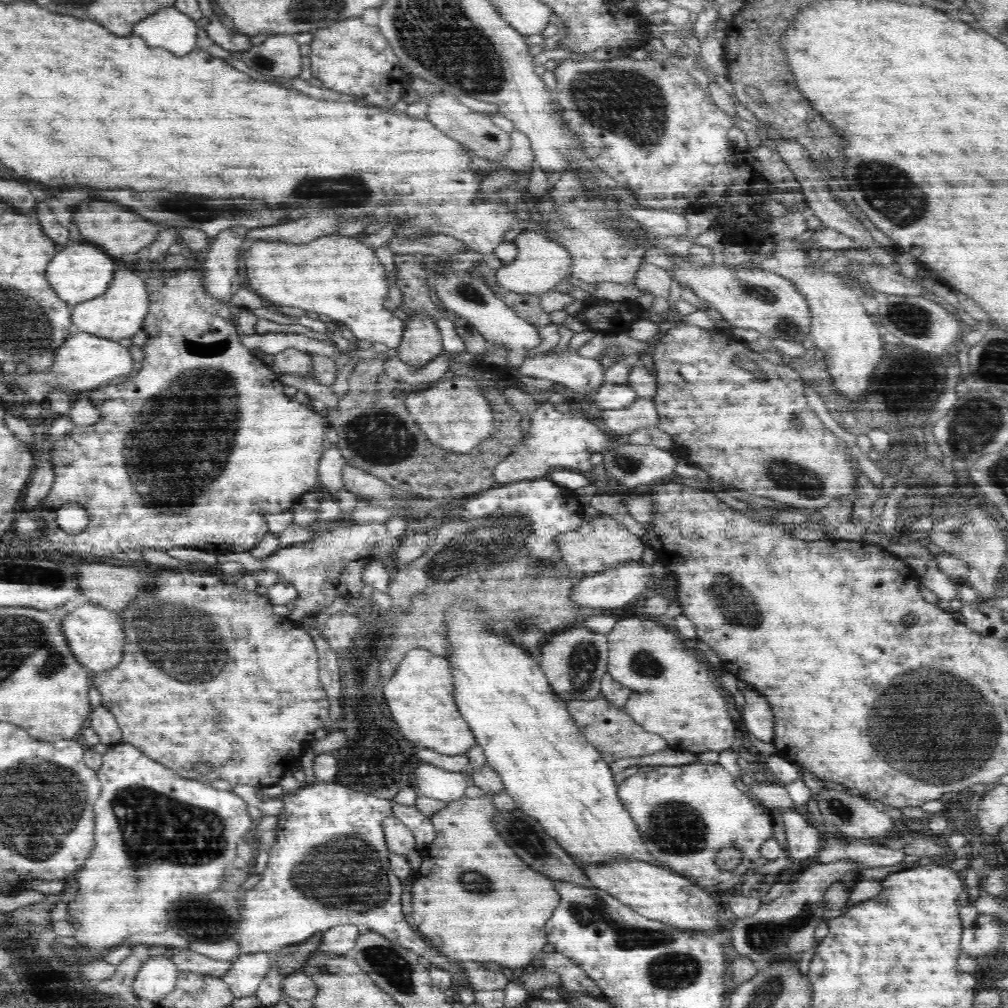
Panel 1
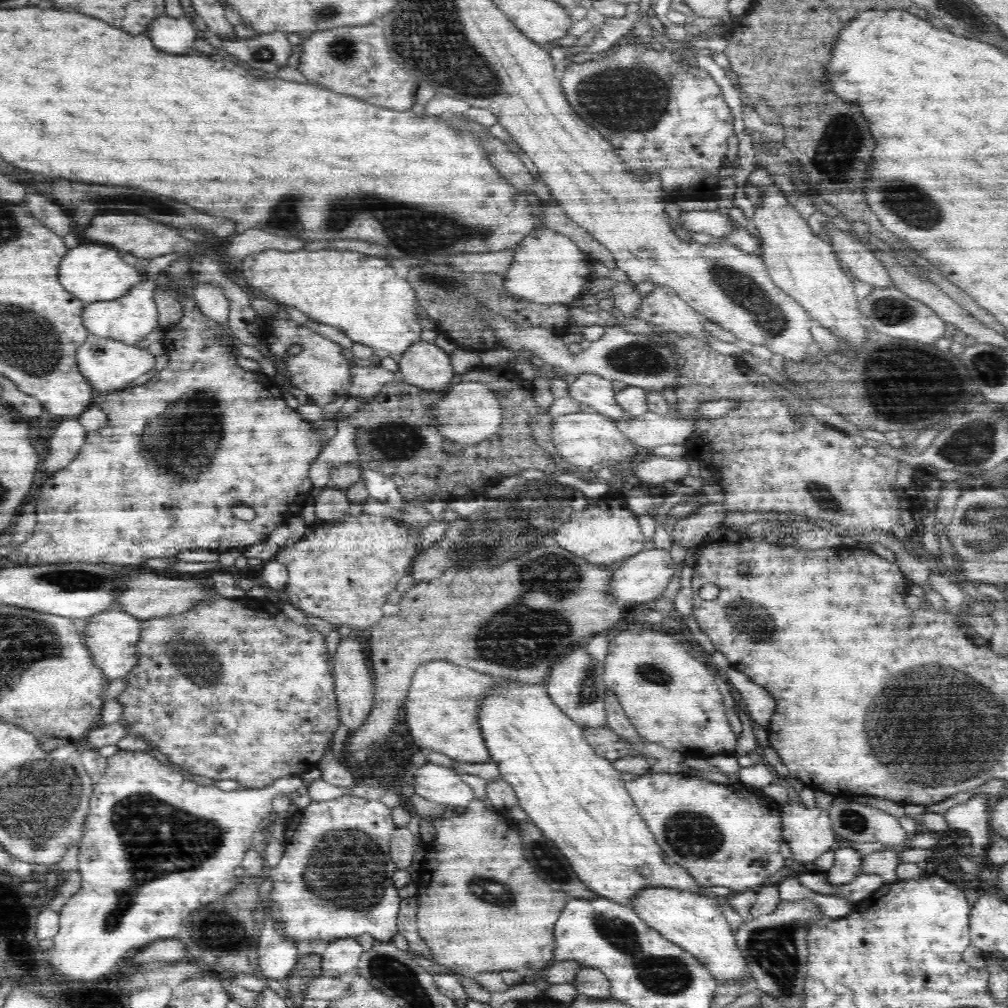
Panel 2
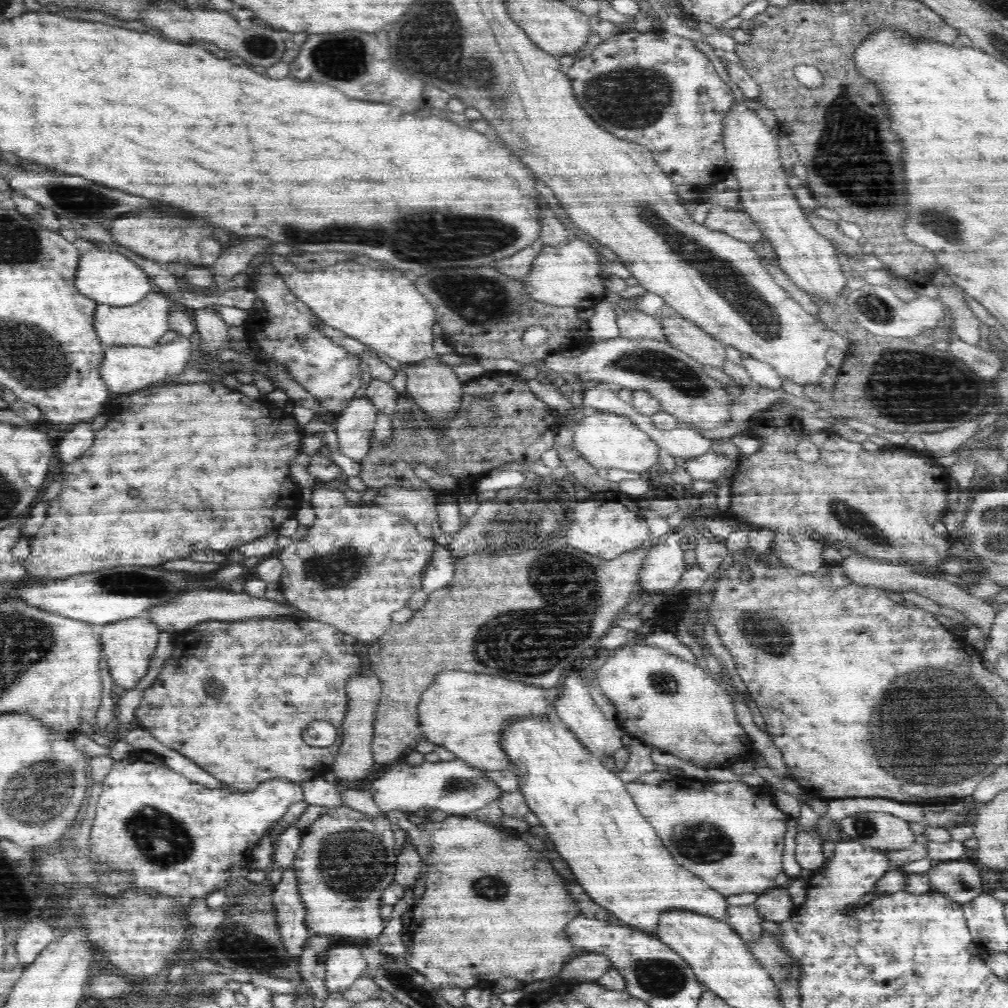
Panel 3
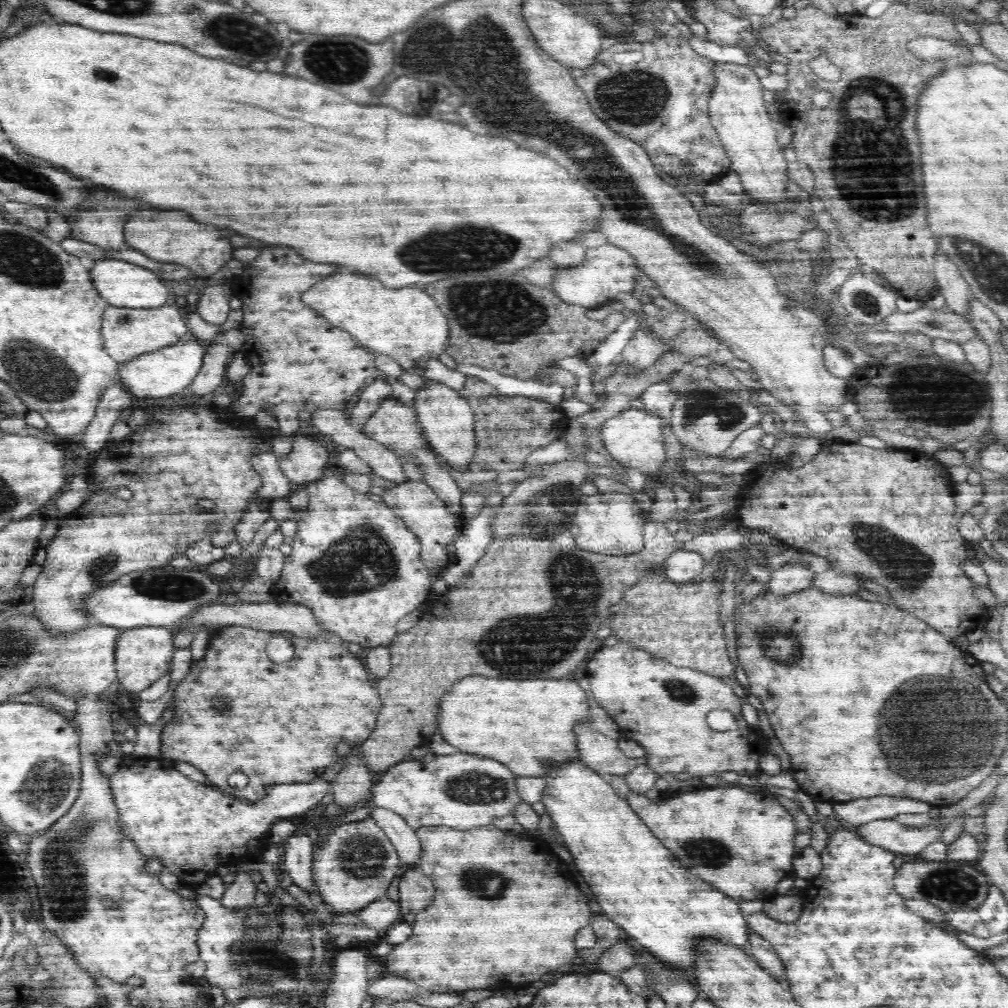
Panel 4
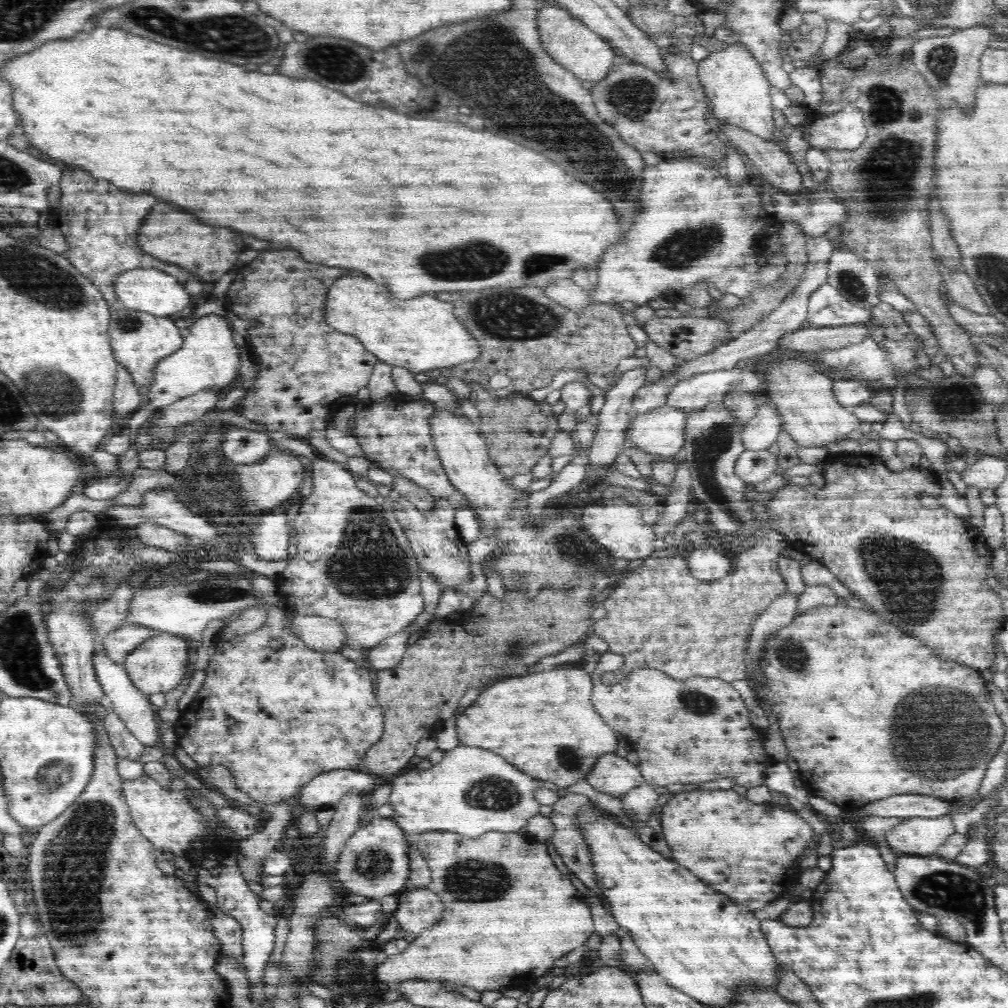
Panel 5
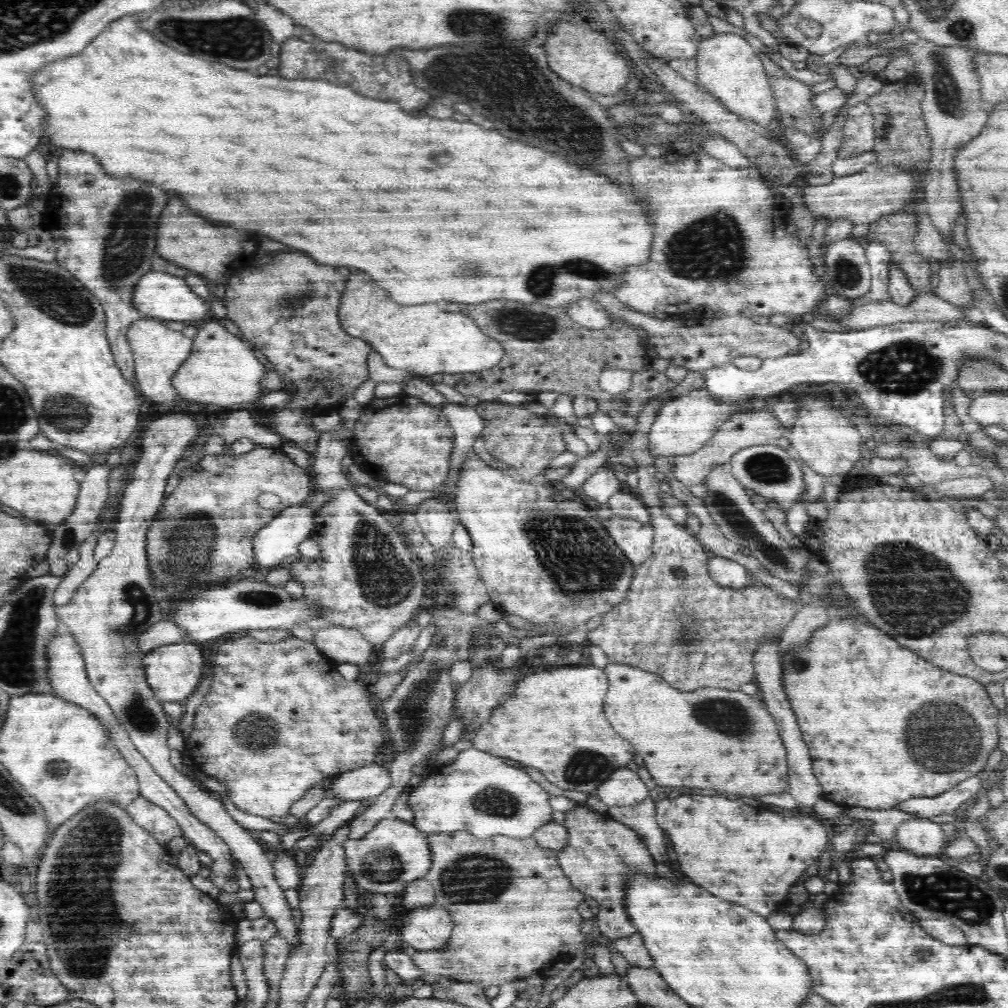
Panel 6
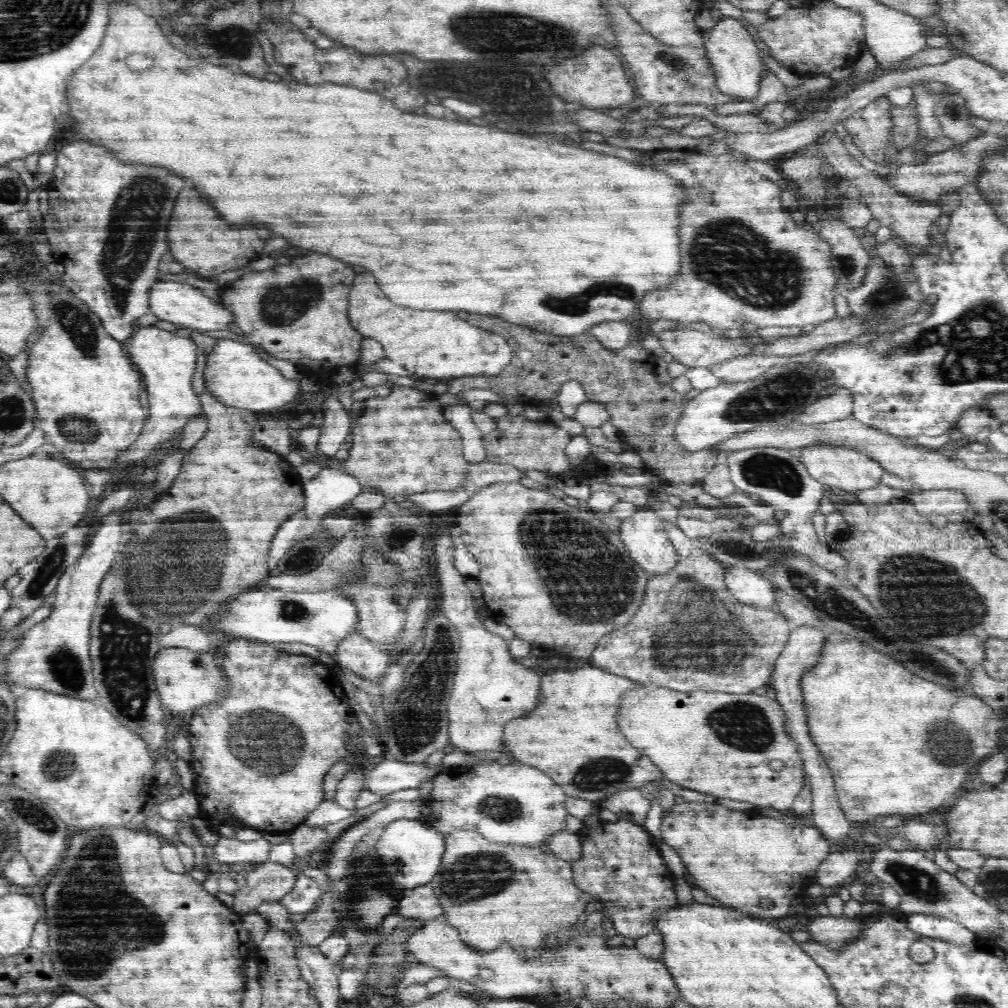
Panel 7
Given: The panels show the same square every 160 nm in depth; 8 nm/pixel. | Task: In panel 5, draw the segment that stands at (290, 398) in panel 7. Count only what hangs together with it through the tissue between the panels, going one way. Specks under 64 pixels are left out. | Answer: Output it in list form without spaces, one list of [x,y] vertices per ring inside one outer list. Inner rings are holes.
[[[212,313],[198,318],[189,329],[189,334],[183,338],[182,348],[156,361],[154,368],[151,369],[151,382],[154,386],[148,390],[146,397],[148,410],[174,404],[204,388],[214,388],[220,393],[227,392],[239,379],[238,369],[243,349],[236,345],[232,337],[232,326],[226,317]]]

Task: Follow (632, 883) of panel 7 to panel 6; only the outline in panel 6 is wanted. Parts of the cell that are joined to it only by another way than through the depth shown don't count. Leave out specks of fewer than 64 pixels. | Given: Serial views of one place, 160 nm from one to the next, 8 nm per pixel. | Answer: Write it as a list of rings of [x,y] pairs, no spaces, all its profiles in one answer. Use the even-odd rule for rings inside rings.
[[[577,804],[575,810],[564,812],[568,846],[558,851],[558,863],[574,888],[598,902],[596,924],[603,935],[611,940],[629,938],[637,930],[627,918],[623,906],[625,874],[653,871],[657,865],[646,843],[634,829],[614,820],[607,813],[591,809],[587,804]]]

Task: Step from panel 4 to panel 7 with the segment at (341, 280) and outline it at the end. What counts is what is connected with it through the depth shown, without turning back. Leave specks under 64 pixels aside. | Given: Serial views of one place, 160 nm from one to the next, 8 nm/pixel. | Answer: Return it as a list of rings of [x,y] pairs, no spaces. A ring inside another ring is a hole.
[[[364,278],[364,280],[356,280],[354,288],[349,292],[349,308],[347,312],[351,327],[362,336],[362,338],[376,339],[384,349],[385,356],[396,362],[402,360],[404,364],[418,364],[416,370],[416,378],[428,376],[428,378],[460,378],[464,376],[474,375],[494,375],[508,366],[513,358],[513,351],[510,350],[506,340],[502,340],[502,336],[498,334],[490,334],[486,330],[480,330],[464,320],[458,318],[456,312],[420,312],[420,310],[412,310],[412,308],[400,308],[396,304],[392,304],[386,296],[380,294],[380,288],[372,278]]]

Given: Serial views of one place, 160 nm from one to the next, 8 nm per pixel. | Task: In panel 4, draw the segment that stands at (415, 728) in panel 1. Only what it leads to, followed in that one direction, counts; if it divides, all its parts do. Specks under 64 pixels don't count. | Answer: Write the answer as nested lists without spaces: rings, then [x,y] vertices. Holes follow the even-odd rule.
[[[464,677],[440,697],[433,716],[443,738],[468,755],[506,764],[516,776],[538,776],[534,756],[578,756],[570,720],[590,712],[588,696],[574,680],[502,680]]]

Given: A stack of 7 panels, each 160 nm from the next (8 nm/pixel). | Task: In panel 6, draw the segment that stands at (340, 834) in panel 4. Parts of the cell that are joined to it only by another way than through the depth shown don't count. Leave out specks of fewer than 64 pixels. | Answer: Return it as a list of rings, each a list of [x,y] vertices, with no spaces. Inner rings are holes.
[[[389,815],[362,838],[346,839],[341,845],[348,863],[347,870],[354,877],[356,886],[372,893],[395,893],[400,896],[410,882],[424,879],[431,864],[427,835],[416,829],[412,822]]]

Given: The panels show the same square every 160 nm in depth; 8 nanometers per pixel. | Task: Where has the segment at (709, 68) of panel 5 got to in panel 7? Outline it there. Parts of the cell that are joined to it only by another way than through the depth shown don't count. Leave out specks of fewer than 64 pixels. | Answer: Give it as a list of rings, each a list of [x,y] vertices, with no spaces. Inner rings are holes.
[[[723,16],[710,30],[704,31],[703,52],[711,74],[714,74],[715,86],[722,94],[742,101],[749,101],[757,96],[761,72],[764,70],[762,46],[755,39],[753,29],[743,20]]]

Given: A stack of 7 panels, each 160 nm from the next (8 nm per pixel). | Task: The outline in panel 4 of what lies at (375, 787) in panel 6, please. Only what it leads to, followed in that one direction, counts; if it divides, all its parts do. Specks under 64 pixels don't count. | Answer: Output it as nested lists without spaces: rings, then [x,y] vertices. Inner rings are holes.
[[[156,760],[148,762],[148,766],[140,762],[131,766],[120,766],[117,772],[108,776],[107,784],[110,786],[117,813],[115,824],[119,832],[124,834],[125,840],[130,836],[146,858],[160,858],[164,862],[164,868],[168,868],[178,882],[189,887],[197,887],[204,883],[228,858],[249,854],[251,850],[248,848],[248,842],[256,841],[256,838],[260,838],[271,828],[272,822],[276,822],[274,818],[286,819],[308,812],[319,804],[331,789],[330,775],[310,782],[272,784],[266,786],[266,794],[258,802],[244,804],[236,797],[228,794],[224,796],[220,789],[214,790],[214,786],[210,784],[204,786],[188,779],[175,767],[152,766],[152,761]]]

